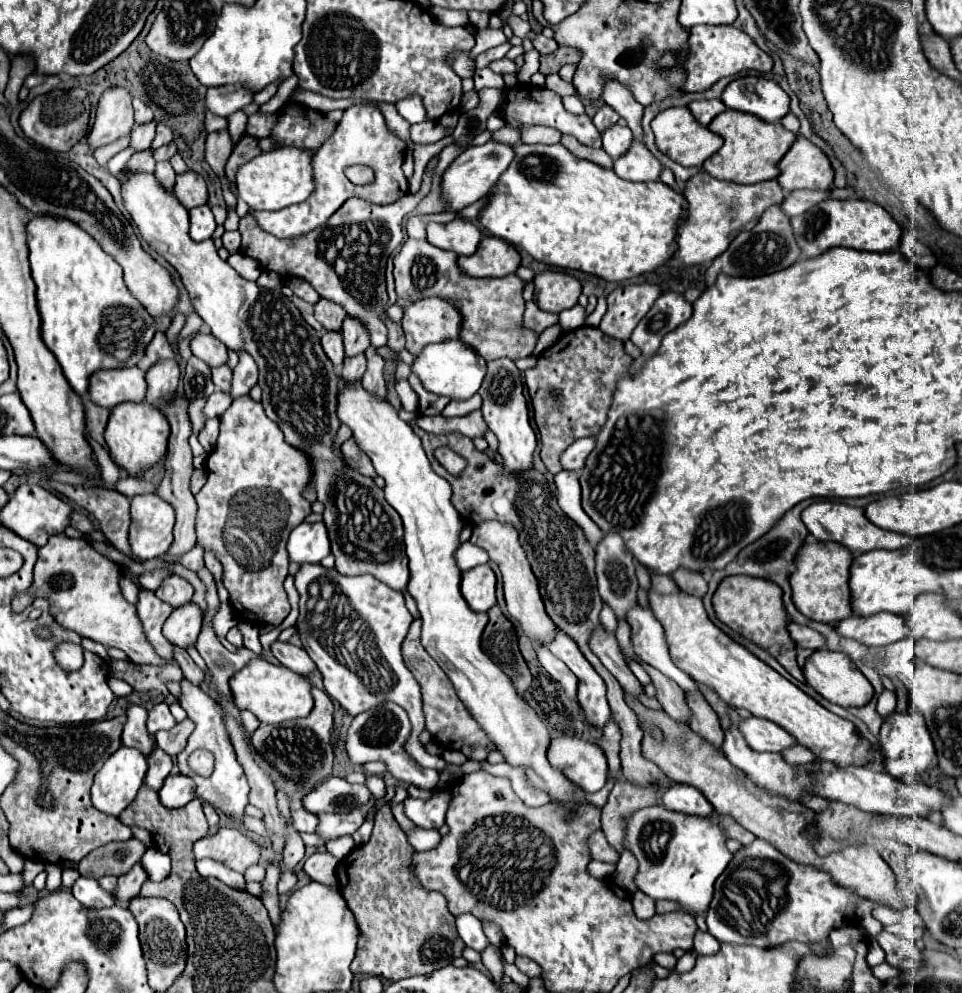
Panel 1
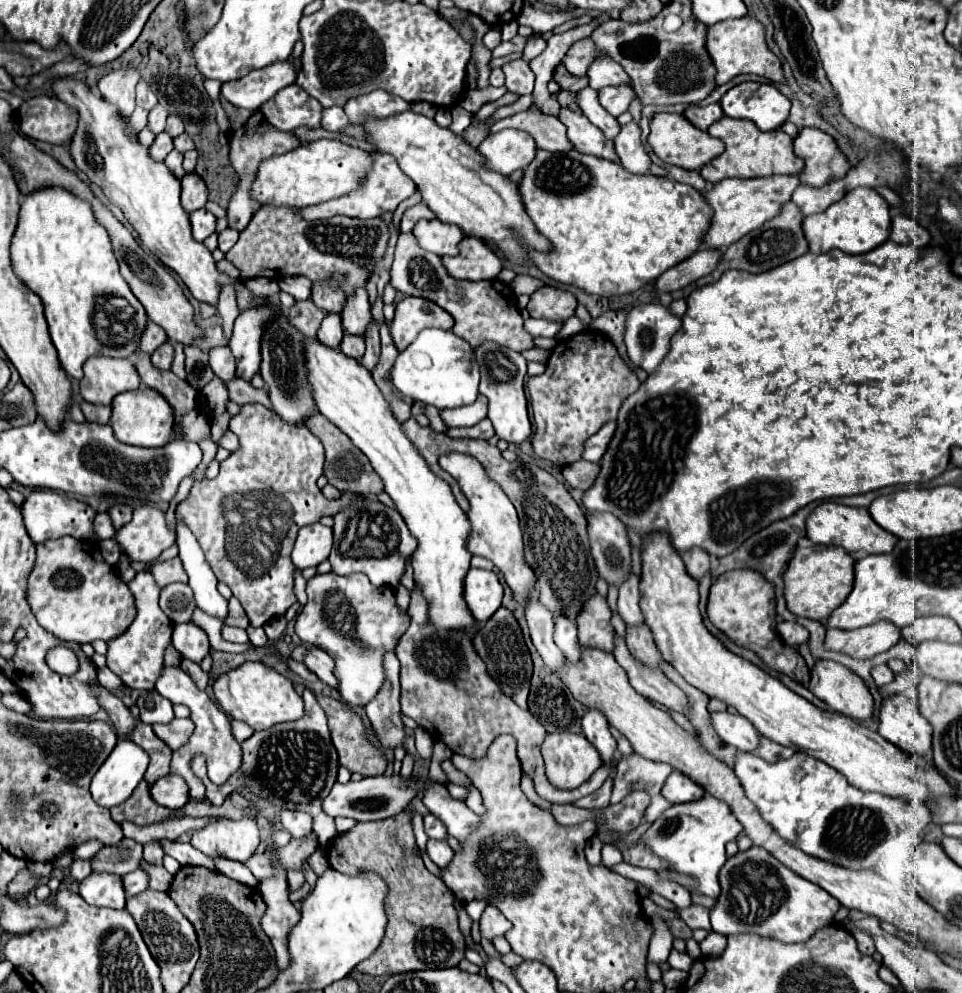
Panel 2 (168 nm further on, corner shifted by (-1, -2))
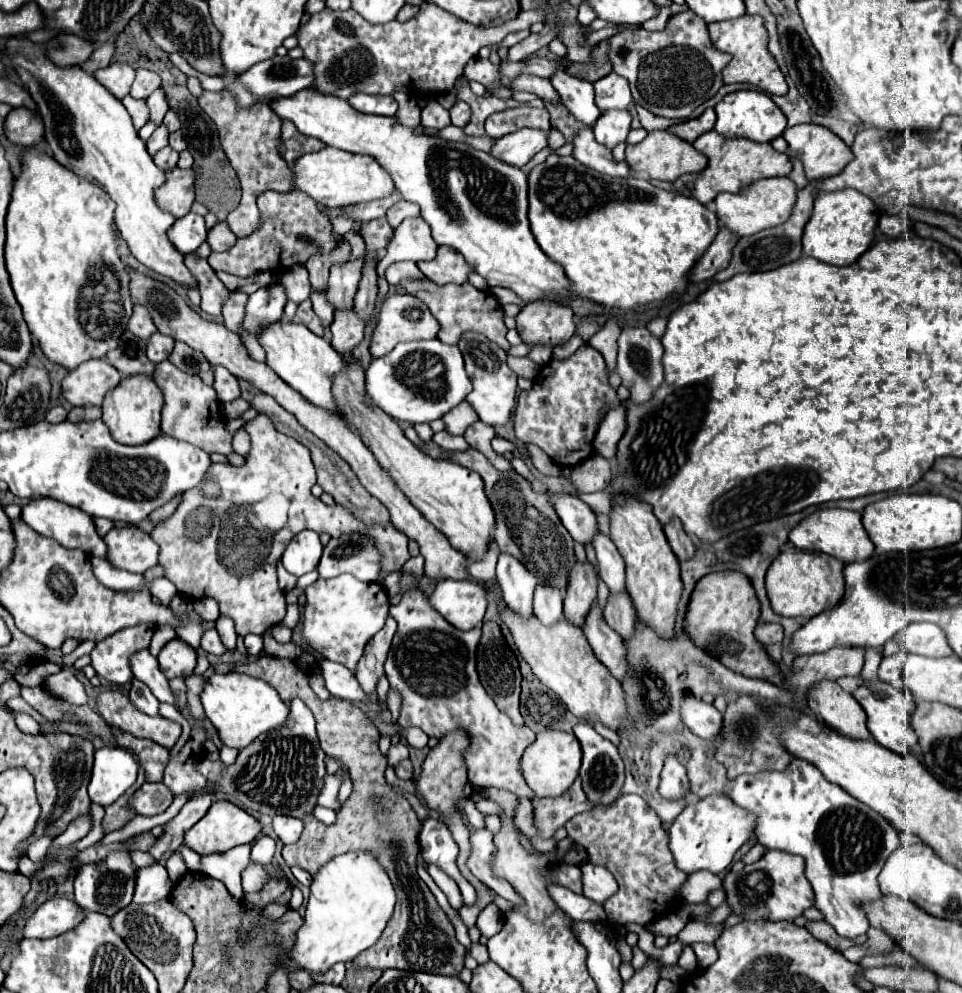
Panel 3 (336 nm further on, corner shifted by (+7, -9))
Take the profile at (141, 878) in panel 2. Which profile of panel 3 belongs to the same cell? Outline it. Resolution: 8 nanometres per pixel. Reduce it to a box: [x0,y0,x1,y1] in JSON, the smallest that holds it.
[133,865,173,903]

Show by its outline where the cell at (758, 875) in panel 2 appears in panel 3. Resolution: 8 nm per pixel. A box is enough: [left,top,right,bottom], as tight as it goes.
[723,851,813,921]

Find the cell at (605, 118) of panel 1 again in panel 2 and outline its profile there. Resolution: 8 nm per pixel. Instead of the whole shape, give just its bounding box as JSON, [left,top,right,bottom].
[599,86,635,116]

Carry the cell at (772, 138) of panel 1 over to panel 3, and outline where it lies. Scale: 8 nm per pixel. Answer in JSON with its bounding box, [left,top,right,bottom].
[673,131,791,205]

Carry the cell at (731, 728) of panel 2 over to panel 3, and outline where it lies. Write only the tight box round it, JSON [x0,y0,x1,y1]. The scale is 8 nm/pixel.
[681,697,723,739]

